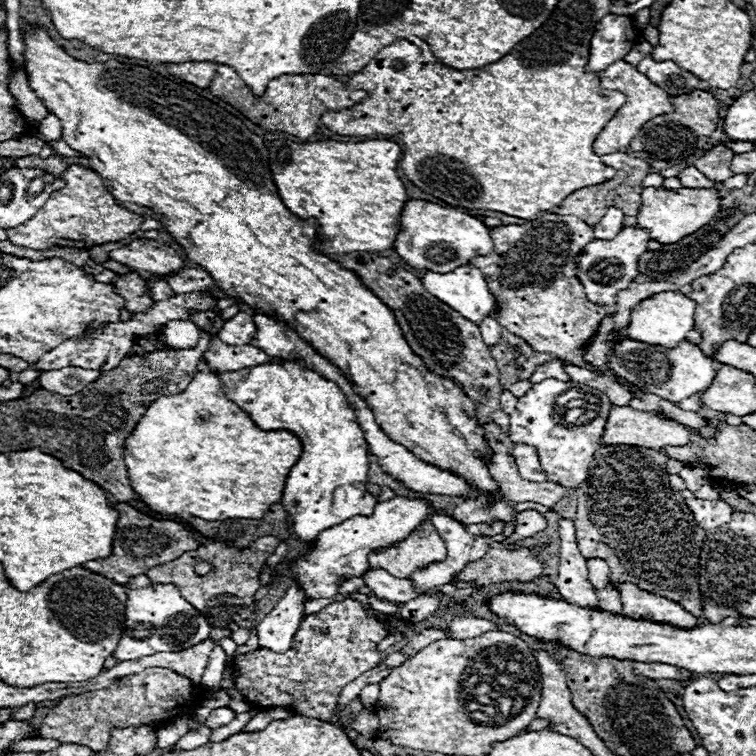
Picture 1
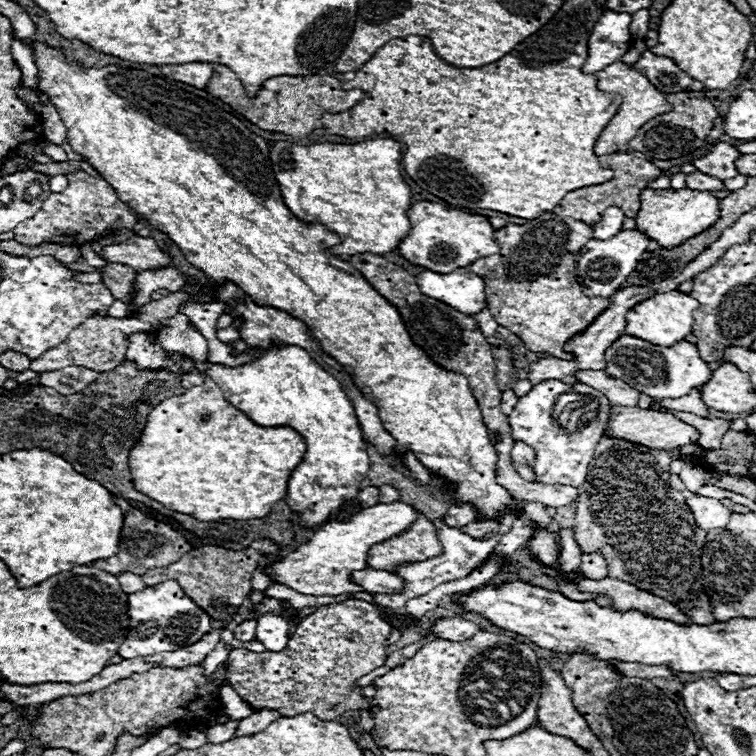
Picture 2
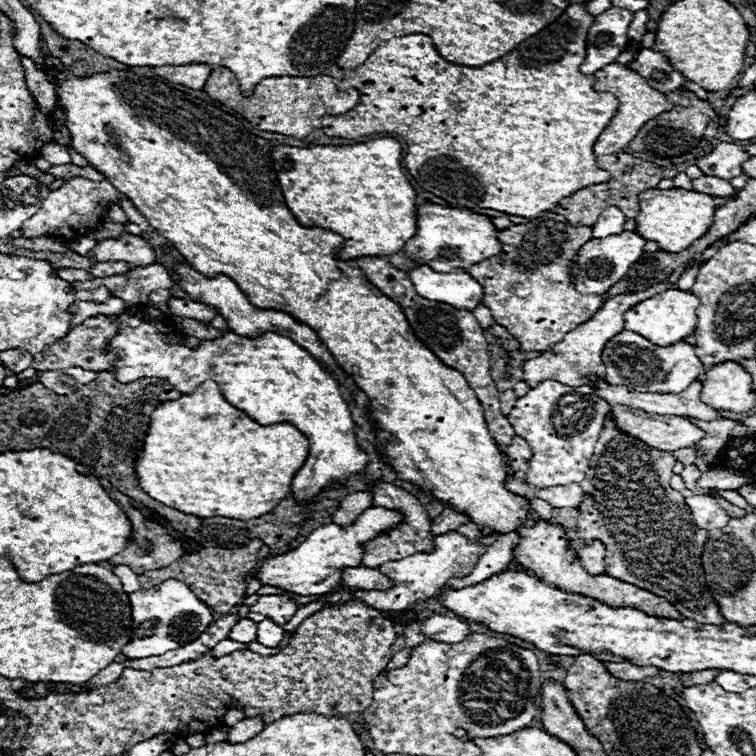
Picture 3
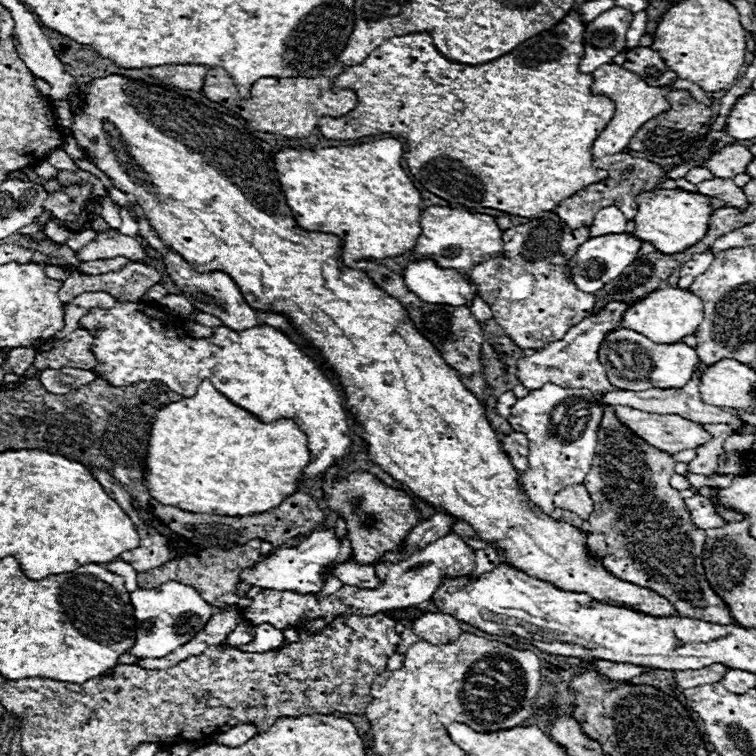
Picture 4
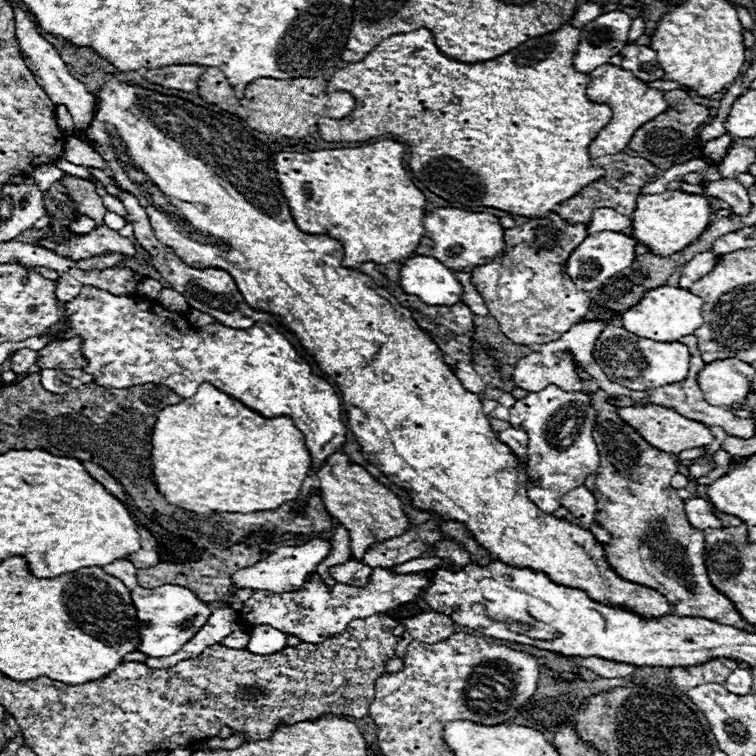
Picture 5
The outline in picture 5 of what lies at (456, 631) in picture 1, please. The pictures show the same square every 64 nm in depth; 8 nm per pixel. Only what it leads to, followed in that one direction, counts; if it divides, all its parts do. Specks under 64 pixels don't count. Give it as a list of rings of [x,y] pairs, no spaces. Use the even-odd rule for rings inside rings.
[[[424,612],[414,618],[404,618],[400,624],[406,628],[406,632],[420,642],[426,644],[436,644],[452,636],[454,632],[454,622],[446,614],[438,612]]]

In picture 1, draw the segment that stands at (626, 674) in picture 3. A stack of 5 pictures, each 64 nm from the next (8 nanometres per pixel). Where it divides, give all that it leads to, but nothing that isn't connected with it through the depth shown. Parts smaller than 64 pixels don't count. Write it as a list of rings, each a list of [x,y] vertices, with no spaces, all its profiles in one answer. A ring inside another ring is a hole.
[[[634,662],[634,672],[648,676],[652,680],[660,680],[660,678],[668,678],[668,680],[678,680],[680,678],[680,670],[668,664],[642,664],[642,662]]]

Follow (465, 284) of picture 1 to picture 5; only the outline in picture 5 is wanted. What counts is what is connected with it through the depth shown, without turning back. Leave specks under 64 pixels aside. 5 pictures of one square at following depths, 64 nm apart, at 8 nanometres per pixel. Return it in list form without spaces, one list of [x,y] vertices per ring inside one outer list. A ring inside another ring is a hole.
[[[432,256],[408,258],[400,268],[400,286],[430,306],[452,306],[462,294],[452,270]]]

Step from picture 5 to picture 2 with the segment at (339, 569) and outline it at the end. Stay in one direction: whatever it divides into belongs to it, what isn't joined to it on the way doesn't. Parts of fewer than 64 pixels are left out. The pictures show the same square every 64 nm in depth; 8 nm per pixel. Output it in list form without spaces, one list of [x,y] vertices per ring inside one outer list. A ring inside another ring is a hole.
[[[372,568],[356,570],[356,574],[352,574],[350,582],[362,586],[370,594],[374,594],[374,592],[394,594],[394,592],[400,592],[404,588],[404,582],[398,576],[394,576],[386,570],[372,570]]]

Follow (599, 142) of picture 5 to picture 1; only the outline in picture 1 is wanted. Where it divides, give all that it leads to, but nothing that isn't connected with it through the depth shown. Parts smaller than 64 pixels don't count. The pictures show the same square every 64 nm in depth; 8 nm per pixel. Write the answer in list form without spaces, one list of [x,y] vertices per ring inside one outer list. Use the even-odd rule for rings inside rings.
[[[616,62],[616,64],[608,66],[604,72],[600,72],[600,86],[604,86],[606,90],[622,92],[626,96],[626,104],[616,112],[616,116],[598,134],[598,138],[594,142],[594,152],[598,156],[612,154],[612,152],[618,152],[618,150],[626,148],[630,144],[630,140],[638,134],[642,124],[652,120],[654,116],[672,112],[672,104],[668,100],[668,94],[662,88],[658,88],[656,84],[652,84],[642,72],[636,70],[636,66],[632,66],[628,62]]]

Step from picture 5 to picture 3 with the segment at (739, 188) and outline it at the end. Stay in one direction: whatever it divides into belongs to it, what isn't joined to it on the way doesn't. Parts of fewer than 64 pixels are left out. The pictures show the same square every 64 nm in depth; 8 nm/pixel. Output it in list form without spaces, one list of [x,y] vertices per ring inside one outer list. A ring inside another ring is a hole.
[[[702,176],[698,180],[692,182],[694,190],[704,192],[704,194],[712,194],[712,196],[722,196],[722,198],[736,198],[738,190],[722,178],[714,178],[714,176]]]

